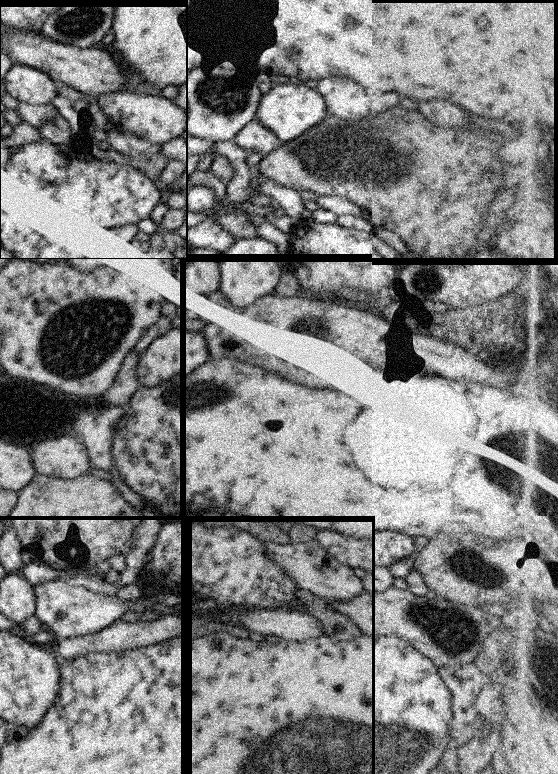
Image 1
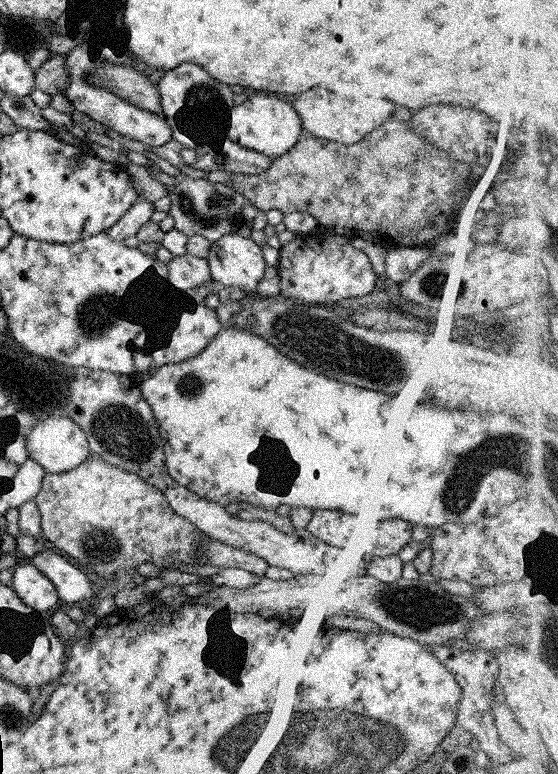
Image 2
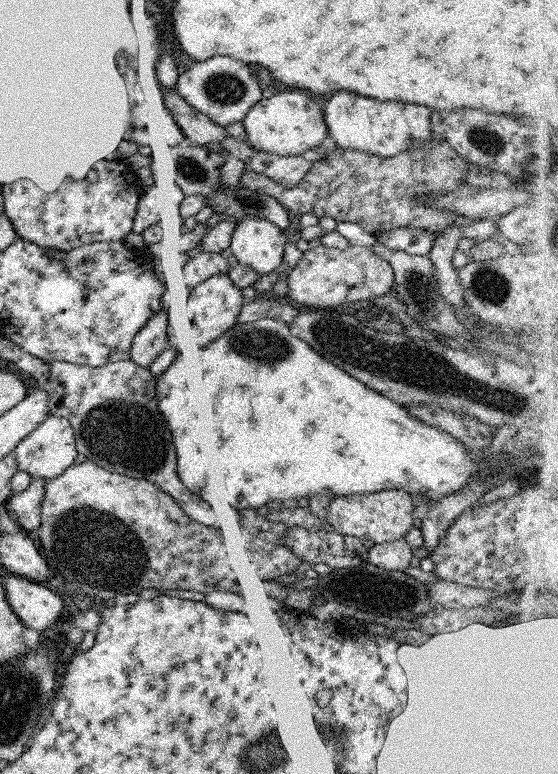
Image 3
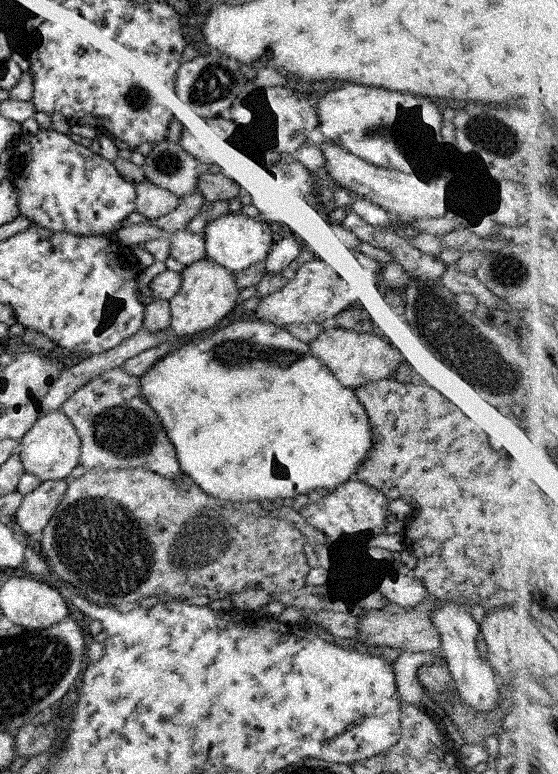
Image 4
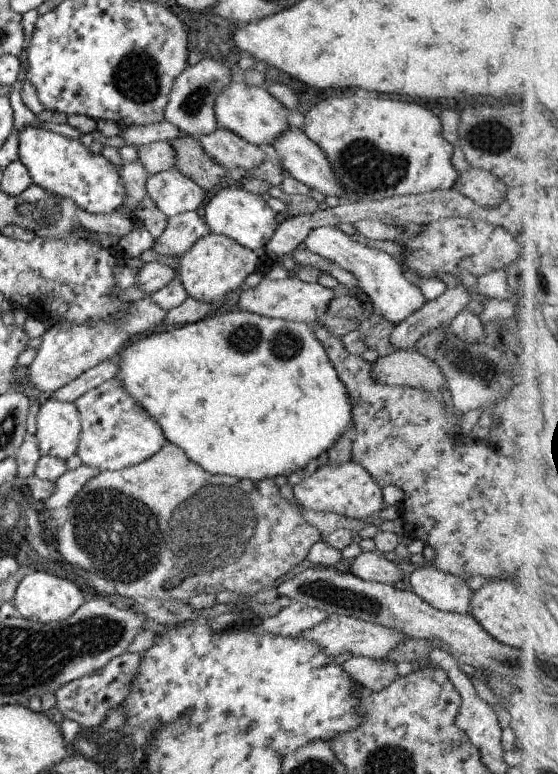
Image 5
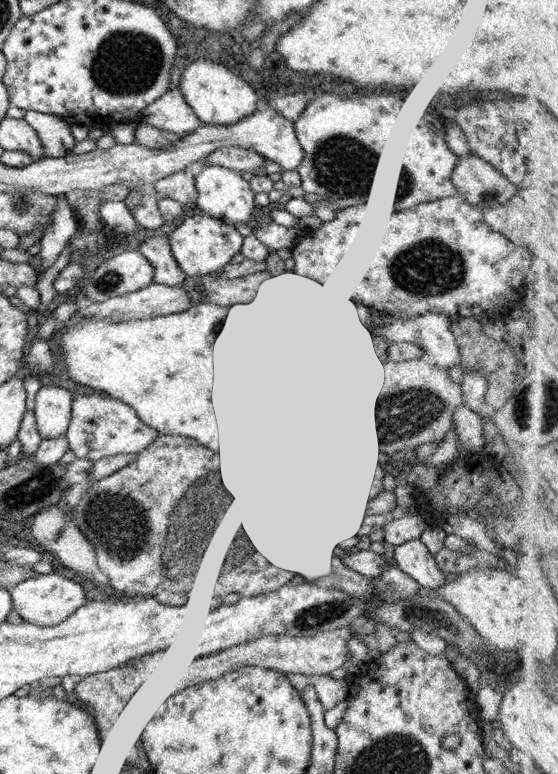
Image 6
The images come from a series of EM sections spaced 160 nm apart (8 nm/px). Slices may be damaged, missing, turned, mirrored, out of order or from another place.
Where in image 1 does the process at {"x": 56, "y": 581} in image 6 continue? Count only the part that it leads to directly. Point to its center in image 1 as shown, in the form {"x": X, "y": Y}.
{"x": 15, "y": 598}

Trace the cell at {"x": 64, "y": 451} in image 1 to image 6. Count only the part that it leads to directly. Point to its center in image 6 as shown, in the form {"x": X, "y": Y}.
{"x": 53, "y": 406}

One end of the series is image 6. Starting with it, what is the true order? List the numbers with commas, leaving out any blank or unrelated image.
6, 5, 4, 3, 2, 1

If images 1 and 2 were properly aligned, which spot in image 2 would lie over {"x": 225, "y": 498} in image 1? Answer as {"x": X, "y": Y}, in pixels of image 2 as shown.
{"x": 224, "y": 487}

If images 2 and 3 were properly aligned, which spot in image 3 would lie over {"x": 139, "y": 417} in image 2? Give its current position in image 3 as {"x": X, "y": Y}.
{"x": 135, "y": 422}

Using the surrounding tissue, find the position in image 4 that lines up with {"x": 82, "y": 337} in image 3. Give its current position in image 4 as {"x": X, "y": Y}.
{"x": 87, "y": 333}

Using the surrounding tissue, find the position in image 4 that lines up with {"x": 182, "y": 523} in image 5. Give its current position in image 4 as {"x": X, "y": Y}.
{"x": 177, "y": 529}

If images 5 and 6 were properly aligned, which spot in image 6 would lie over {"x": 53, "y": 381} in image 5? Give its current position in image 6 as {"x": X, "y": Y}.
{"x": 41, "y": 377}

